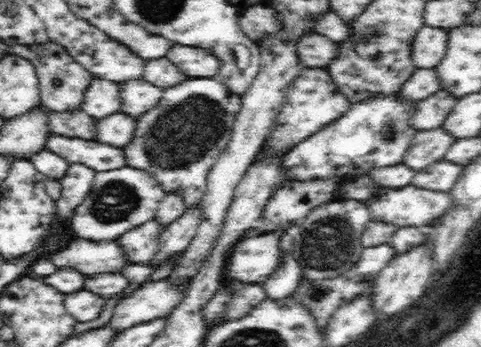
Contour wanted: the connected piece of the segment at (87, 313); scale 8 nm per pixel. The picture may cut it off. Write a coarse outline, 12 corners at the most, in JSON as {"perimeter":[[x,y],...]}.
{"perimeter":[[97,292],[68,293],[64,305],[79,322],[96,320],[106,310]]}

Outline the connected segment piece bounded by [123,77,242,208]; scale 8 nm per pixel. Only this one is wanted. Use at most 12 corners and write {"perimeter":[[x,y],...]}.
{"perimeter":[[219,78],[162,88],[123,147],[186,208],[230,142],[241,94]]}

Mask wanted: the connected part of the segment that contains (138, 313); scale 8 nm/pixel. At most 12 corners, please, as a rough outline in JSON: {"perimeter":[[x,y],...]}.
{"perimeter":[[192,277],[148,278],[114,307],[106,325],[124,330],[168,316]]}

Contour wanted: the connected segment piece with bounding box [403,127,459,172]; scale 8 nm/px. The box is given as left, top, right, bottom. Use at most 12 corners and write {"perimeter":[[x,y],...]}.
{"perimeter":[[446,127],[419,131],[403,164],[420,170],[458,139]]}

